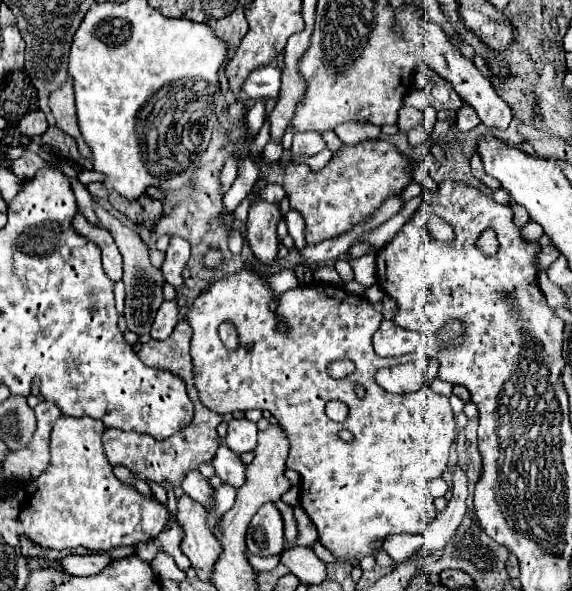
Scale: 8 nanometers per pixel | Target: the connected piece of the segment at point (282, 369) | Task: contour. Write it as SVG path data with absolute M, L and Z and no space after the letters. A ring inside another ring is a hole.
M240 271L216 281L206 293L198 295L188 311L186 321L194 329L192 335L192 361L194 361L194 381L200 391L200 401L212 411L224 415L234 411L260 409L270 411L290 439L290 453L286 467L300 473L300 505L312 519L318 529L318 539L322 545L340 561L364 559L366 555L376 555L374 543L384 541L390 535L408 533L424 535L424 529L436 517L435 498L430 494L429 482L440 478L450 457L450 447L454 443L454 413L448 403L448 397L436 395L430 385L422 385L414 393L388 393L384 391L374 375L378 369L402 365L416 361L416 355L402 357L378 357L372 349L372 333L376 333L382 323L382 313L362 297L348 293L342 285L314 283L306 287L296 287L290 291L274 295L272 287L254 271ZM276 301L276 311L270 309L270 303ZM276 315L284 317L288 323L288 333L276 329ZM230 319L240 337L240 349L230 351L218 337L218 325ZM334 359L350 359L356 365L356 371L344 379L332 379L326 373L326 367ZM362 385L366 395L364 399L356 397L356 387ZM328 399L338 399L348 405L348 417L342 423L336 423L326 417L324 405ZM348 429L354 433L352 443L344 443L338 437L338 431Z

